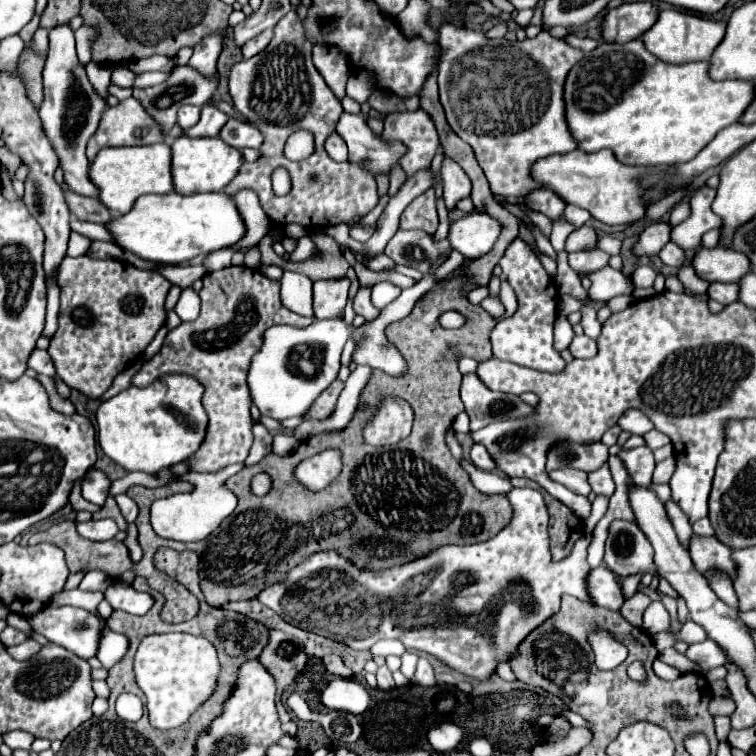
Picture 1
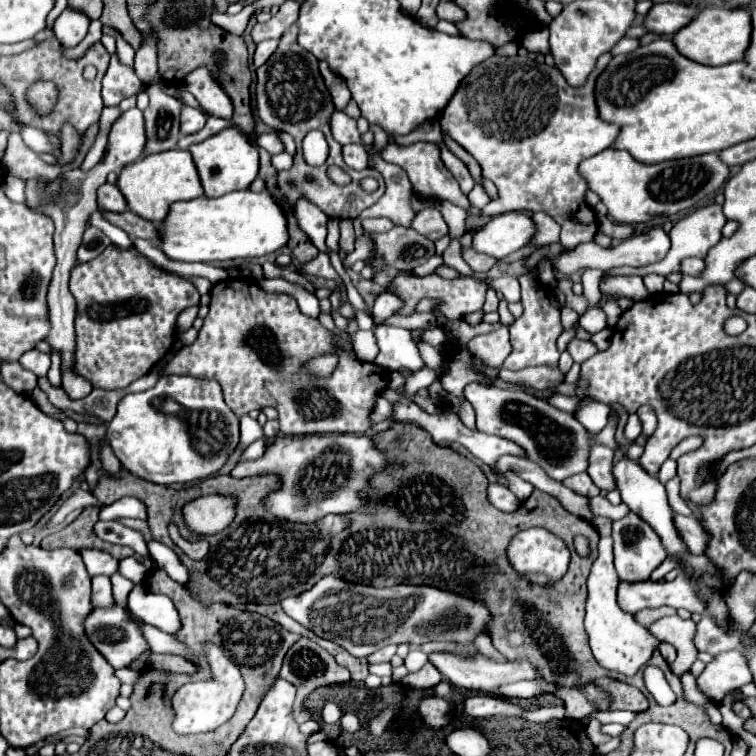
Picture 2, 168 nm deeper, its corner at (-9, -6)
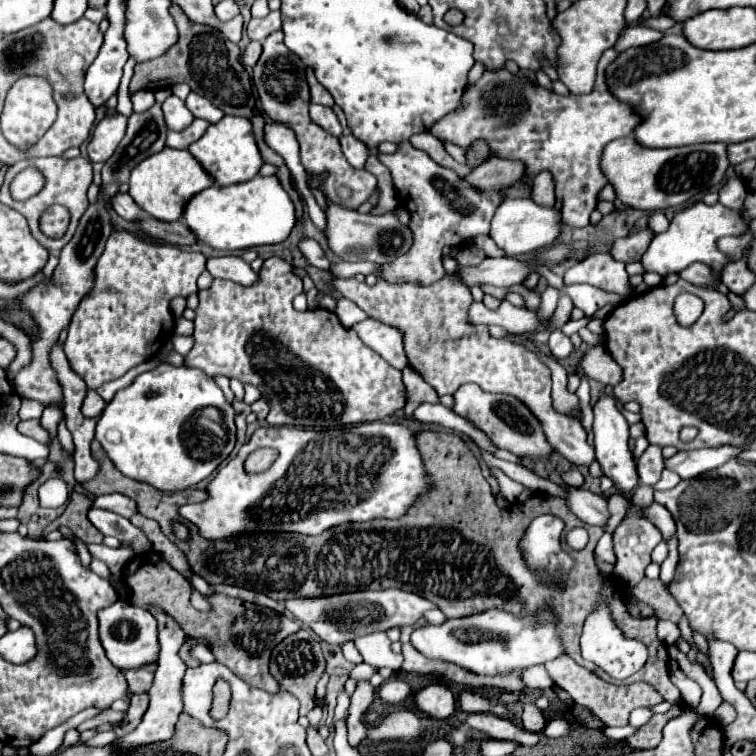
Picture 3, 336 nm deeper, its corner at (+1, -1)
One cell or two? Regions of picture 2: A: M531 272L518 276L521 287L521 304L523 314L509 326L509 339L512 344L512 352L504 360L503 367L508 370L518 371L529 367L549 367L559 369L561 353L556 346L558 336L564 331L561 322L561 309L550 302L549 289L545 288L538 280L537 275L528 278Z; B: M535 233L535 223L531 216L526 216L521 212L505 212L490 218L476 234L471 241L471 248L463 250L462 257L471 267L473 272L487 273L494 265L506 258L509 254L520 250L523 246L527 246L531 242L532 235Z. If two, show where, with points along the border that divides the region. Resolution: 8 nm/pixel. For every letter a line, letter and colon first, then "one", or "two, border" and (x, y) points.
A: one
B: two, border (471, 249), (480, 253), (486, 253), (497, 260)

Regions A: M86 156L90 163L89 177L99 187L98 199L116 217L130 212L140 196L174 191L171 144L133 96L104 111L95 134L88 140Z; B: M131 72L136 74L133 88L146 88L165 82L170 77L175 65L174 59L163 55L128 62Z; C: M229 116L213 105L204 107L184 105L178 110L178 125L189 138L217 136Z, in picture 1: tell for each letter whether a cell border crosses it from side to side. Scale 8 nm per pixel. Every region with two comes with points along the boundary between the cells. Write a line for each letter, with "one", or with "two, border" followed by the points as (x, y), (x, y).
A: two, border (166, 141), (132, 146), (105, 147), (94, 157), (91, 163)
B: two, border (169, 72), (148, 70), (136, 75)
C: two, border (202, 107), (199, 118), (184, 131)

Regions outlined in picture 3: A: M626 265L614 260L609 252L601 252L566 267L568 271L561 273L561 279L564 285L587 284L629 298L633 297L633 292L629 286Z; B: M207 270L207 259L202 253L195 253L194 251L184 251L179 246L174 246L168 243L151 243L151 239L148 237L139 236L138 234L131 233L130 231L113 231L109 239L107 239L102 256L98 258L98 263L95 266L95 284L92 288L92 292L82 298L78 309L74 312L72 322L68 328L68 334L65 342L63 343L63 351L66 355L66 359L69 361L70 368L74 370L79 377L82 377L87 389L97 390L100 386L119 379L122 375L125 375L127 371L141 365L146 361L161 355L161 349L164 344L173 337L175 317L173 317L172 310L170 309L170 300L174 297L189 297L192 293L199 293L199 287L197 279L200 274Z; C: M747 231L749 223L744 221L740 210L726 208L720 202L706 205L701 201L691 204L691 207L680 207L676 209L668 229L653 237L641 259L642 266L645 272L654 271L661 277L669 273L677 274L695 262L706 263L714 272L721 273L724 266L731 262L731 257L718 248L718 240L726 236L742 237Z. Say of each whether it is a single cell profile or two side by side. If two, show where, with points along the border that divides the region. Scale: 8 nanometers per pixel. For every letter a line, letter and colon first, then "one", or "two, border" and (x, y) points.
A: one
B: one
C: one

